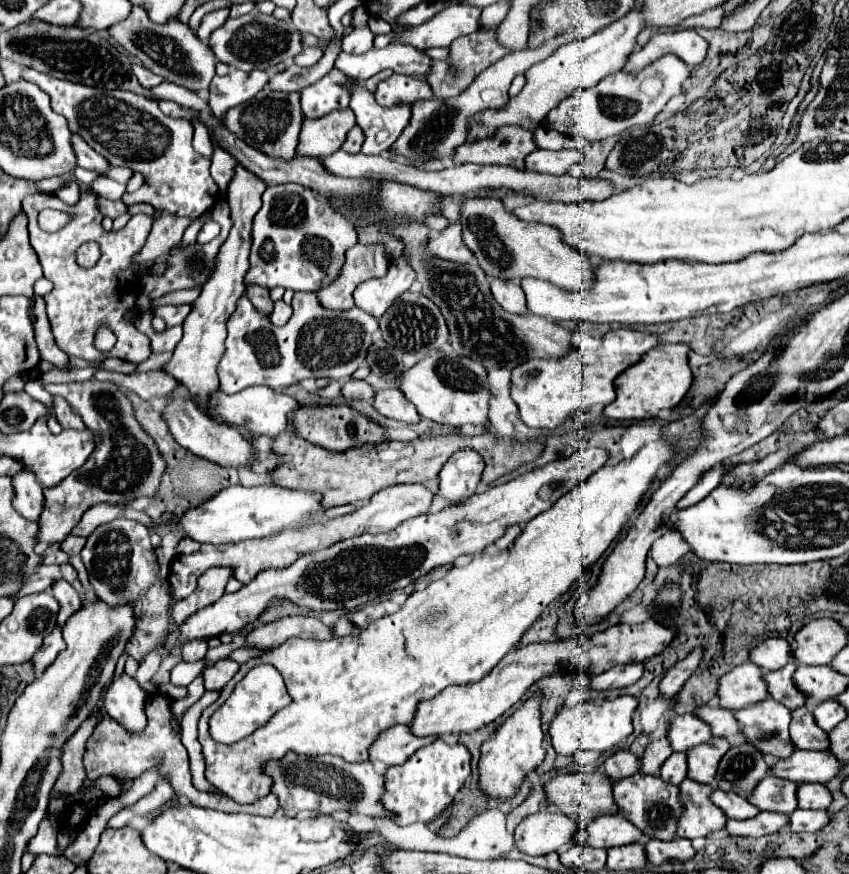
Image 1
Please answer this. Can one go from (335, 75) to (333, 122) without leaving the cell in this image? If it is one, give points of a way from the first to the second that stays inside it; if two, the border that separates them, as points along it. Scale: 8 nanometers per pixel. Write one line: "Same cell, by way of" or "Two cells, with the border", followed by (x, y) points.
Two cells, with the border (304, 119), (307, 121), (319, 119), (320, 117), (324, 117), (324, 115), (328, 115), (328, 113), (334, 112), (335, 110), (347, 109), (349, 106)

